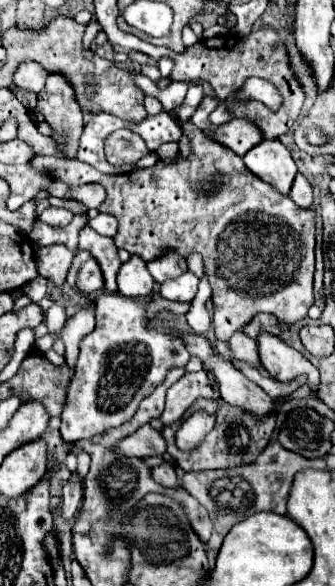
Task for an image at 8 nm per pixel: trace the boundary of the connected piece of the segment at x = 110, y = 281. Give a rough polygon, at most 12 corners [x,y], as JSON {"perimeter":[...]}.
{"perimeter":[[89,225],[79,233],[79,249],[91,253],[103,273],[105,291],[117,293],[121,261],[111,237]]}

